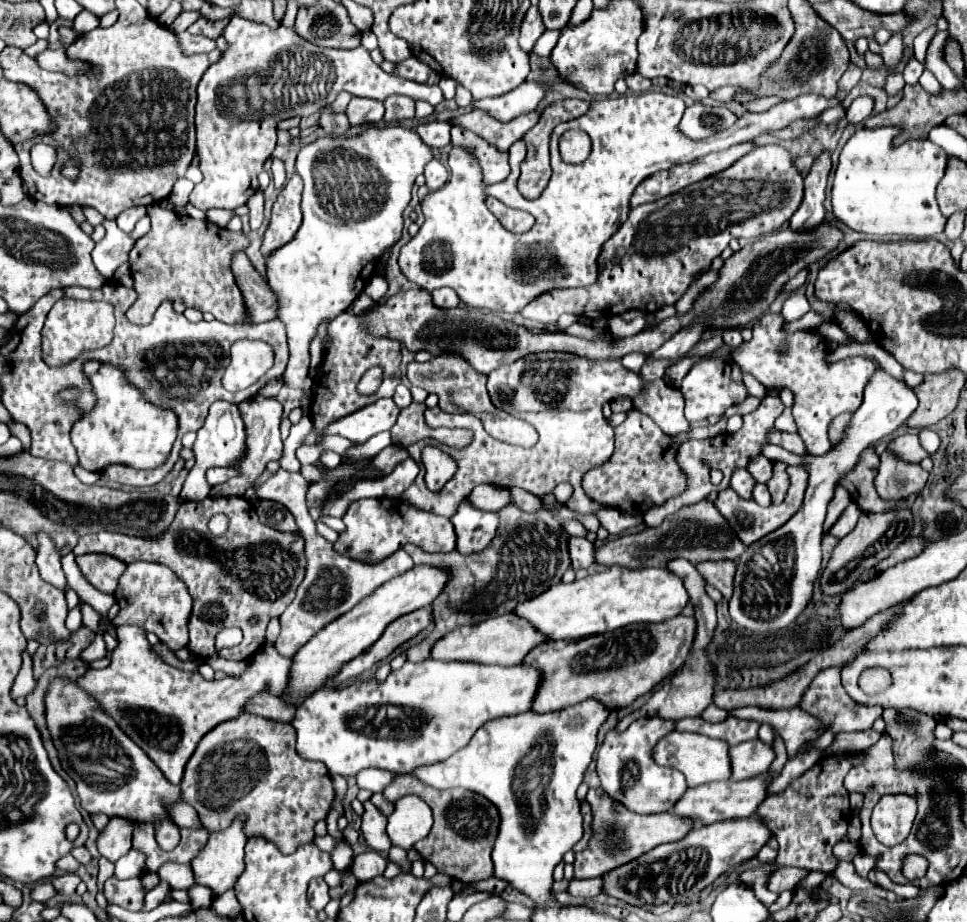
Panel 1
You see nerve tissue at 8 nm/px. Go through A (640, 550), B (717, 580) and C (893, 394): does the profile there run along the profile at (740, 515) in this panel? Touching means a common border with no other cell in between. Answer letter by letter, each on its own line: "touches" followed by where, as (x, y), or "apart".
A: touches (728, 523)
B: apart
C: touches (797, 511)

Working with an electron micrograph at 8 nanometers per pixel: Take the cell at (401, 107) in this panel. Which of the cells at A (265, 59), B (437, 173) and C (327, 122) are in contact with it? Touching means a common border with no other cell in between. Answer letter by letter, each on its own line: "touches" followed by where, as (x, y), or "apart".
A: touches (400, 95)
B: apart
C: apart

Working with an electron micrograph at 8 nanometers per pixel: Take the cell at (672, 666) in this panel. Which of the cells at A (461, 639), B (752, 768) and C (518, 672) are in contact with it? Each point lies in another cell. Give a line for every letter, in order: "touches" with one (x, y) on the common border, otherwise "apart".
A: touches (534, 648)
B: apart
C: touches (541, 680)

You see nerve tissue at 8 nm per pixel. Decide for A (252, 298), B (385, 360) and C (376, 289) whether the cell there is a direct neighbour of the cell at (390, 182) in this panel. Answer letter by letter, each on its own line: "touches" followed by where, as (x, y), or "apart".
A: touches (276, 294)
B: touches (335, 317)
C: touches (367, 283)

